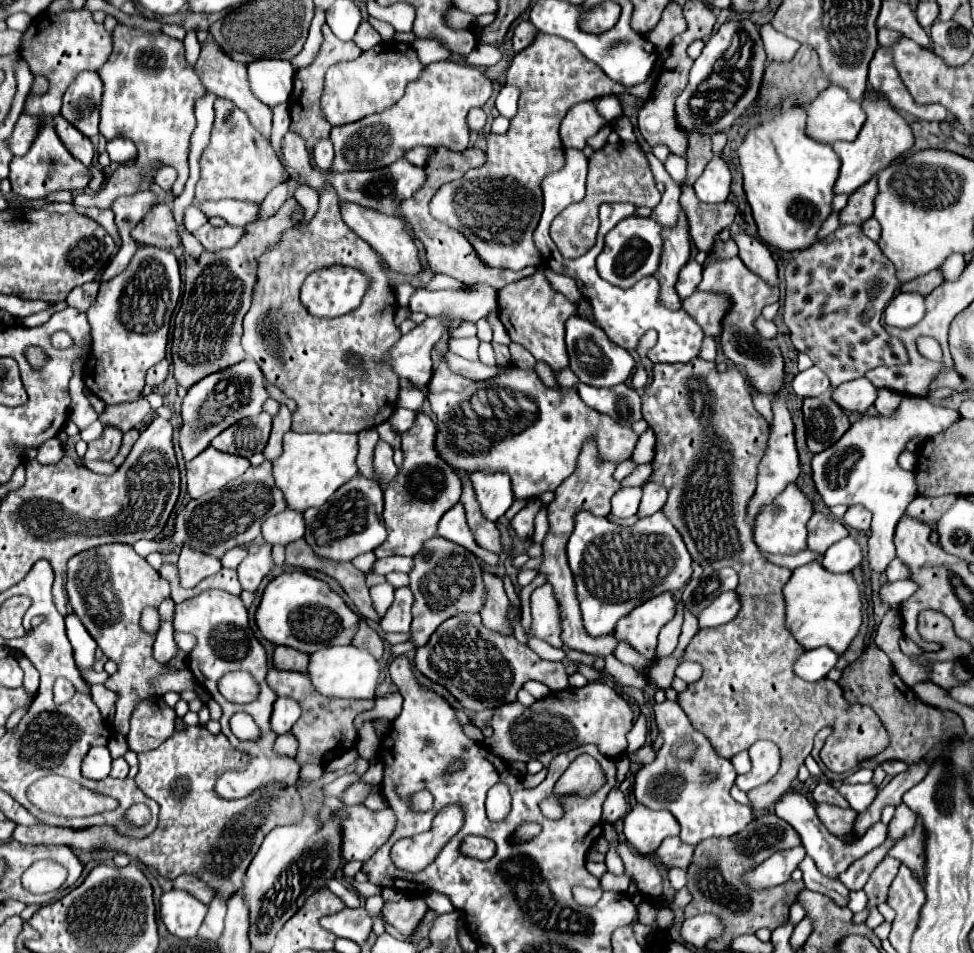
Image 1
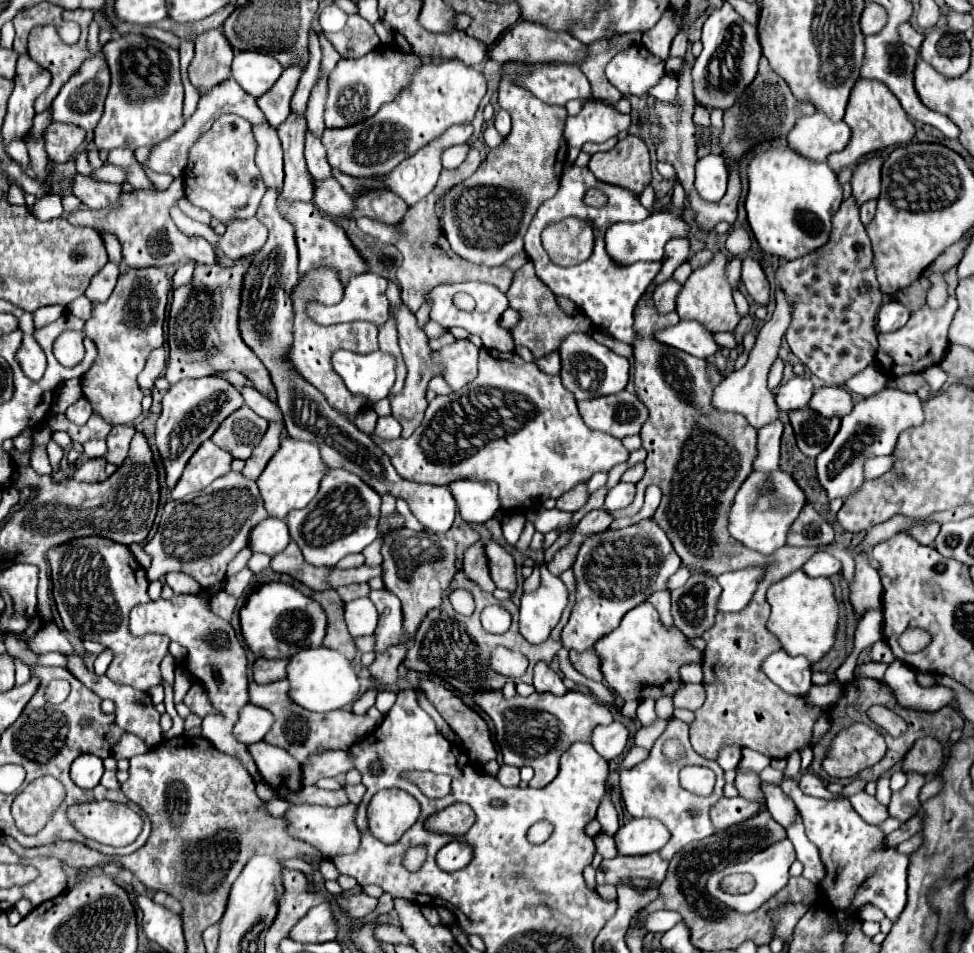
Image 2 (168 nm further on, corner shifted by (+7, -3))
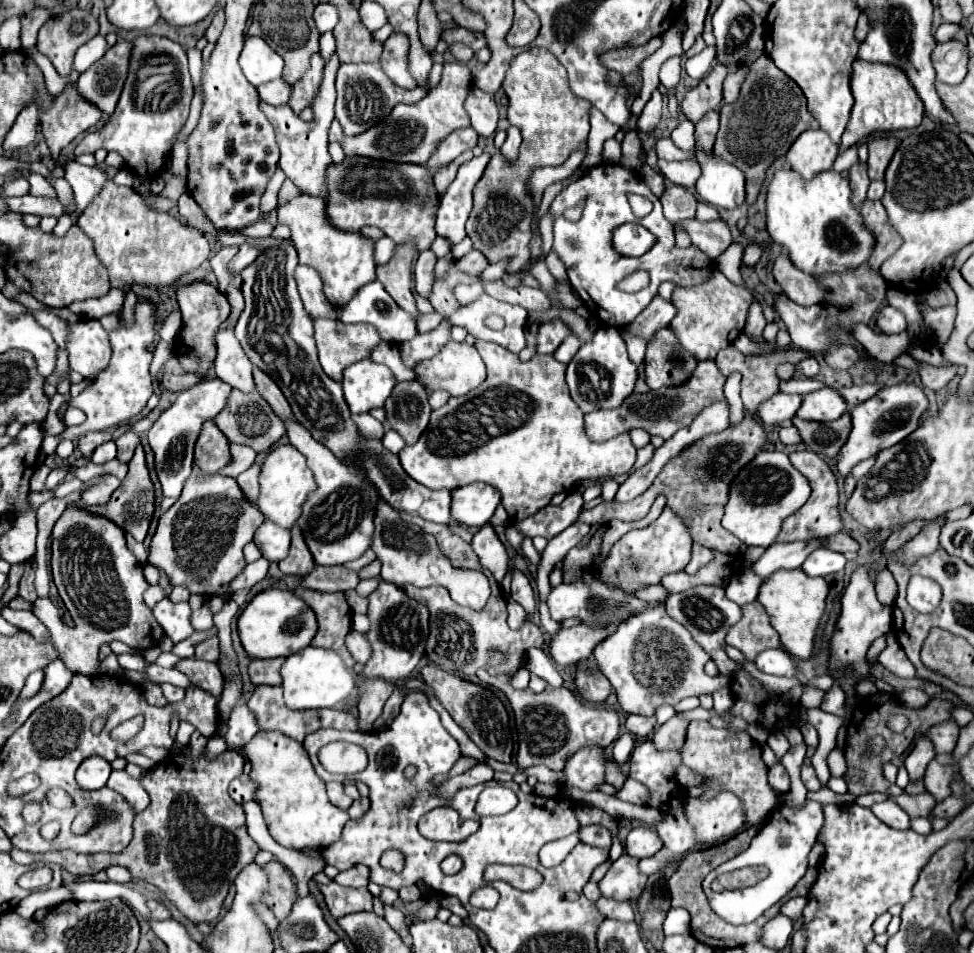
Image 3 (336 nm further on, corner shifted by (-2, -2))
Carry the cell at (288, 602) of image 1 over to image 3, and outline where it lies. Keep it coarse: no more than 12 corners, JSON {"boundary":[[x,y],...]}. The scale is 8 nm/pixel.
{"boundary":[[267,588],[239,614],[251,658],[291,656],[317,632],[313,610]]}

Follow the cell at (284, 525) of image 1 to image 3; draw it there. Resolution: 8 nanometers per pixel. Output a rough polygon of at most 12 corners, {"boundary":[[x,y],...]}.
{"boundary":[[265,520],[255,532],[257,548],[269,562],[287,556],[289,530]]}

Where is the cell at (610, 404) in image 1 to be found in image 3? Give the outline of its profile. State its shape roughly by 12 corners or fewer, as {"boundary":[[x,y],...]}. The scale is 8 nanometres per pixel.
{"boundary":[[703,360],[681,386],[631,394],[585,416],[605,442],[631,428],[671,438],[713,402],[725,376]]}

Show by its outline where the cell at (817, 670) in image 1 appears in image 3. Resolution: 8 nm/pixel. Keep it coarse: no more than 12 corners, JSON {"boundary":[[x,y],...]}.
{"boundary":[[781,648],[759,652],[765,674],[795,678],[797,662]]}

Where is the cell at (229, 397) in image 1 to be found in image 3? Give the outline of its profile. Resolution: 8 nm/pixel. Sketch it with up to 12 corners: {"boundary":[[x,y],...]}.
{"boundary":[[219,378],[183,390],[149,430],[163,496],[177,498],[203,422],[231,386]]}

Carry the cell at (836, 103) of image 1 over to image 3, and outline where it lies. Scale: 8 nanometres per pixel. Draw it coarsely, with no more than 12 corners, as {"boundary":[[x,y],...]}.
{"boundary":[[821,130],[803,132],[787,152],[791,170],[811,180],[839,148]]}

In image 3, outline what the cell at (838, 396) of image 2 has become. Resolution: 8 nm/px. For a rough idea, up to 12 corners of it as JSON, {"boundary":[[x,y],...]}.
{"boundary":[[835,390],[803,396],[797,418],[837,420],[847,410]]}

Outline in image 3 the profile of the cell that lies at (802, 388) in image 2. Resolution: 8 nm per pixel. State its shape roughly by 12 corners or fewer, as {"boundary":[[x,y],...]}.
{"boundary":[[773,394],[757,408],[763,426],[795,416],[799,394]]}

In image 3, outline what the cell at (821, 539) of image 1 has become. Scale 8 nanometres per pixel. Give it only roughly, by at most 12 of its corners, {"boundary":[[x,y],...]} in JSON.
{"boundary":[[809,450],[791,464],[809,480],[809,500],[791,514],[777,542],[843,530],[839,488],[829,464]]}

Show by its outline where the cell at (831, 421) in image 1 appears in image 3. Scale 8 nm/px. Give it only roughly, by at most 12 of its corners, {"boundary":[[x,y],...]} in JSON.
{"boundary":[[851,414],[833,422],[793,418],[805,446],[823,458],[839,456]]}

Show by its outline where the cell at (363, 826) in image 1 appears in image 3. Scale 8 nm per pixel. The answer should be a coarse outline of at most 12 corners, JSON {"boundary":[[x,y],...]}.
{"boundary":[[257,732],[253,800],[281,846],[325,850],[349,814],[301,742]]}

